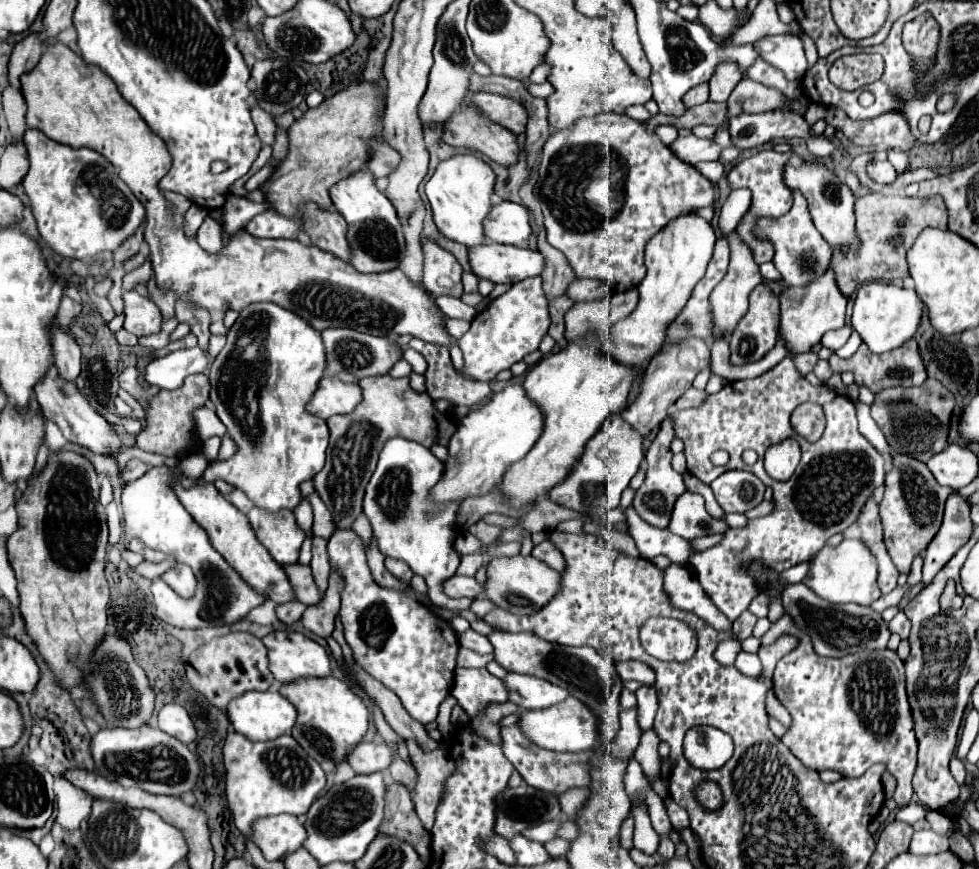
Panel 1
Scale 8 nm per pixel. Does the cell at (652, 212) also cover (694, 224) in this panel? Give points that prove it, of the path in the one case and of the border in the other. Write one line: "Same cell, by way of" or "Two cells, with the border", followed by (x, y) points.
Two cells, with the border (637, 288), (647, 273), (647, 267), (645, 266), (647, 242), (662, 227), (669, 225), (676, 217), (698, 209)

